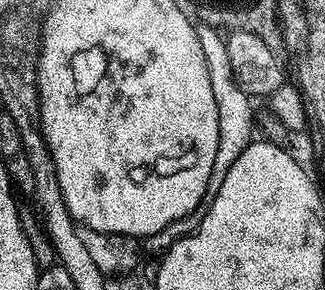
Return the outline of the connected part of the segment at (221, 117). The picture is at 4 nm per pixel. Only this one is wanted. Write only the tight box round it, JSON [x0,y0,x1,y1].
[197,23,254,204]

